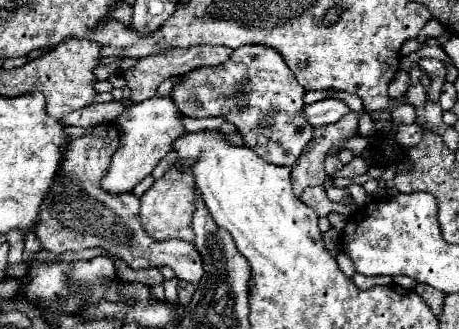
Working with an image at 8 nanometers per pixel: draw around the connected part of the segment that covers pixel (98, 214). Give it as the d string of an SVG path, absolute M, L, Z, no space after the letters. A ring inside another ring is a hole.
M98 124L94 128L88 128L88 136L70 140L60 172L42 204L34 234L42 242L44 250L50 250L54 254L64 254L68 250L80 252L86 248L102 248L104 252L126 262L132 270L170 266L176 272L178 280L198 284L204 268L194 244L184 240L152 240L140 224L138 198L132 192L112 196L100 186L102 176L106 176L106 168L110 166L110 156L114 156L116 150L118 128L114 130L112 124Z

